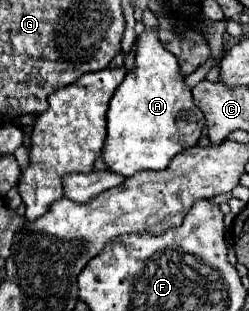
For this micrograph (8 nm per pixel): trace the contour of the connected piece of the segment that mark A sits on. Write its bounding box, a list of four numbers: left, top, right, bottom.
[101,26,205,178]

